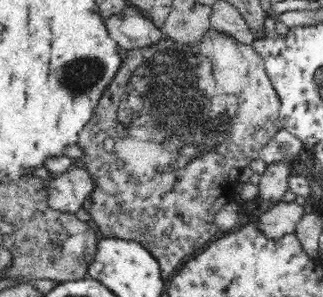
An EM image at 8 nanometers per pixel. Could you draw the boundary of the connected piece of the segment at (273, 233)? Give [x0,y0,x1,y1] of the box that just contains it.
[255,200,304,241]

